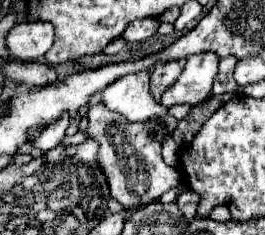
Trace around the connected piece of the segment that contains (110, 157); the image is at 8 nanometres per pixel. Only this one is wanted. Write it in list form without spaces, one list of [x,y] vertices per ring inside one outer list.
[[[102,102],[90,106],[90,110],[88,110],[86,136],[94,138],[100,144],[100,148],[98,148],[98,166],[100,166],[100,170],[106,176],[110,194],[122,206],[144,206],[144,204],[150,204],[150,202],[158,200],[166,190],[176,186],[178,180],[180,180],[178,172],[172,166],[164,164],[164,160],[160,156],[160,142],[154,140],[154,136],[152,136],[152,132],[156,132],[158,128],[160,128],[160,120],[158,118],[148,118],[148,120],[142,120],[142,122],[130,122],[122,114],[110,112]]]

